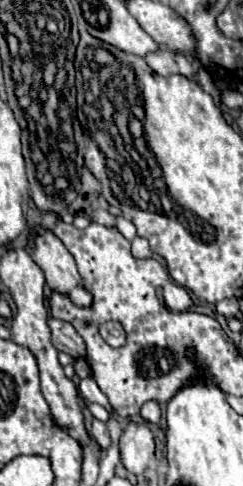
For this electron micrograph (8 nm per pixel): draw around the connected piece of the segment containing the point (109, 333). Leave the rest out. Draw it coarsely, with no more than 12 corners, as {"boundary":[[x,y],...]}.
{"boundary":[[105,322],[101,338],[113,348],[125,344],[119,322]]}

